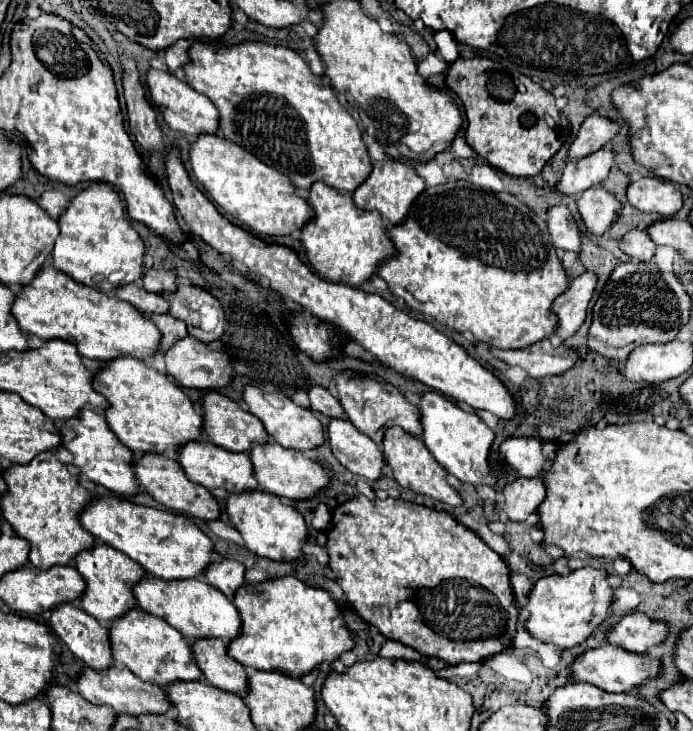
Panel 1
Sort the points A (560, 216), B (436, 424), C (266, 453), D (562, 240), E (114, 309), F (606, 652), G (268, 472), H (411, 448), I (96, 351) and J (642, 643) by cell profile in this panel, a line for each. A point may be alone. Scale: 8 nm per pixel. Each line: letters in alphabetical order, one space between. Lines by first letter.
A D
B
C G
E I
F
H
J

